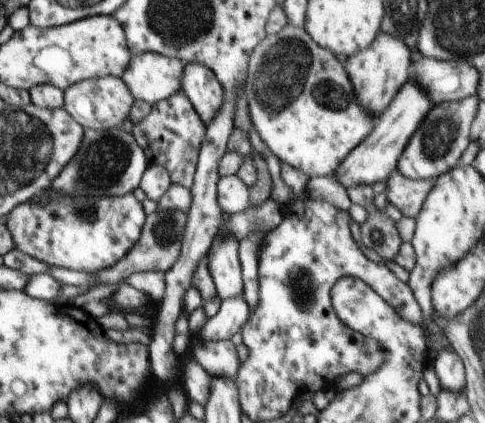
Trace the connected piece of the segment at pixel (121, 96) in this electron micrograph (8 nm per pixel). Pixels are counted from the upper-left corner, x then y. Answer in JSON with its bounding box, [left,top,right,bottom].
[65,77,137,129]

